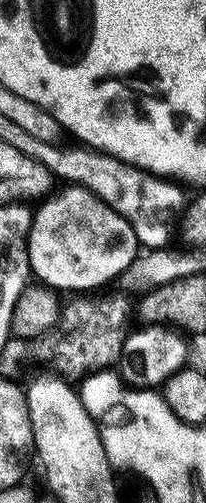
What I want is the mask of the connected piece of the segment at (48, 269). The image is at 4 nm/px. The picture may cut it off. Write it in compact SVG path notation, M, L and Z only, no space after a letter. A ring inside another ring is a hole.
M68 185L65 191L57 190L49 194L35 208L32 224L28 229L28 269L33 276L36 275L41 284L51 288L57 293L92 293L97 289L104 289L108 282L119 280L120 274L135 261L141 250L138 237L134 237L134 229L110 205L106 205L94 193L85 187Z

